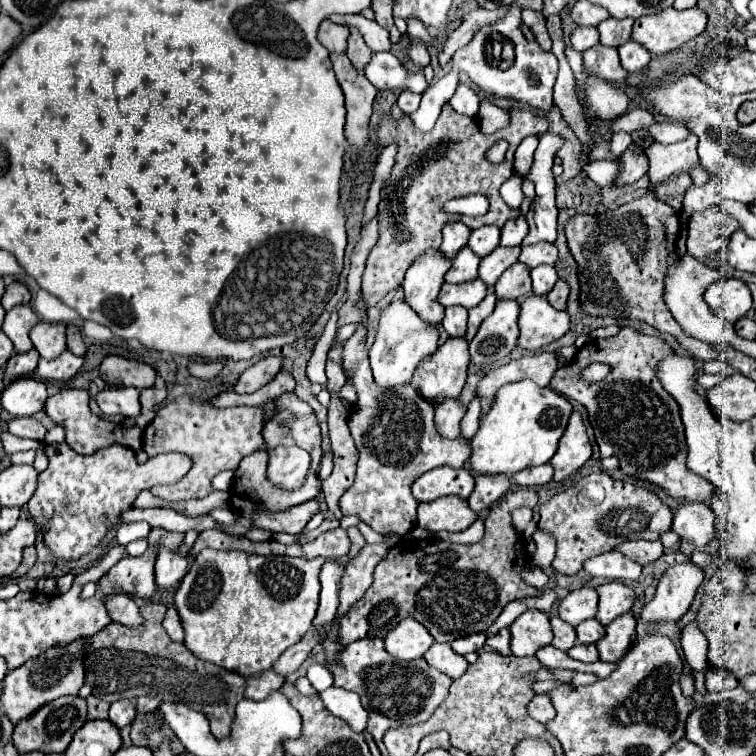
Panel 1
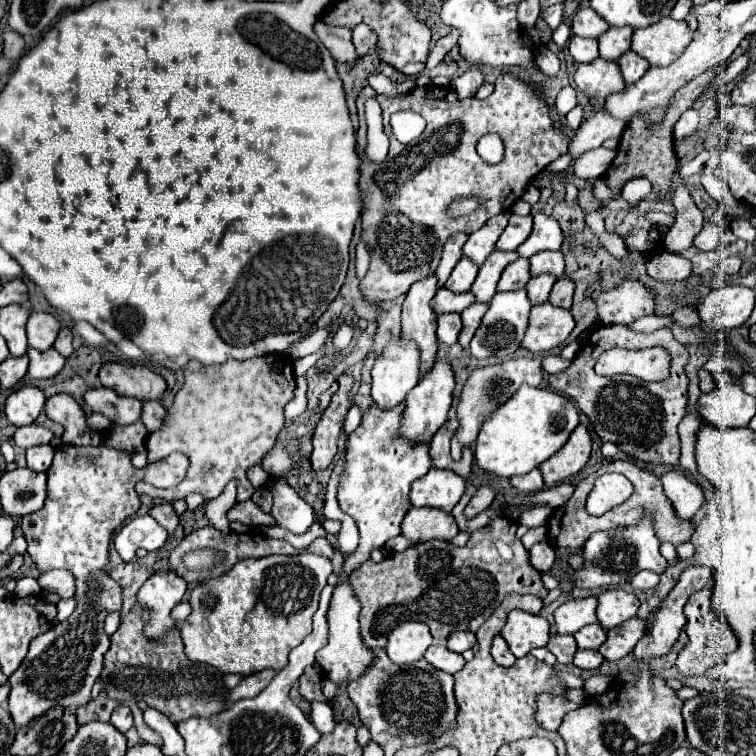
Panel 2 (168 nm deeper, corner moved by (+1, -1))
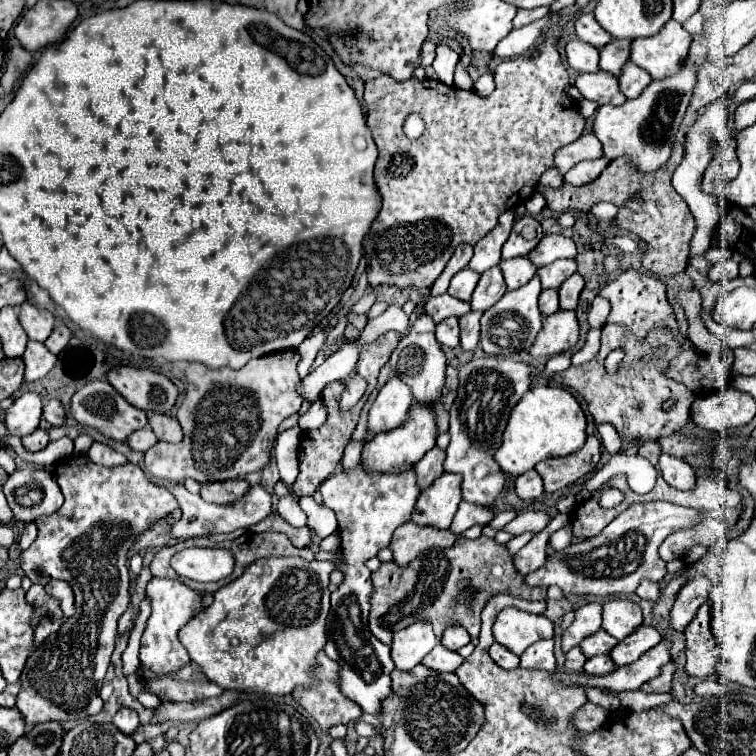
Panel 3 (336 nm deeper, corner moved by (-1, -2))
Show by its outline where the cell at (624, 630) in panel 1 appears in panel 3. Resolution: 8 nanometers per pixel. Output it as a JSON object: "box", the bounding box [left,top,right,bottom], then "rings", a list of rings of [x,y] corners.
{"box":[609,626,661,666],"rings":[[[639,626],[631,636],[627,636],[625,640],[621,640],[609,652],[609,656],[613,658],[613,662],[617,666],[625,666],[629,662],[639,660],[647,650],[651,650],[659,642],[661,642],[661,634],[655,628],[651,628],[651,626]]]}

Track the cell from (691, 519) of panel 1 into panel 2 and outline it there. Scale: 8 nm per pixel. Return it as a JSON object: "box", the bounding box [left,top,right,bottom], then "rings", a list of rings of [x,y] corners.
{"box":[661,469,705,521],"rings":[[[673,469],[667,471],[661,477],[663,489],[667,499],[673,503],[675,513],[679,513],[679,519],[691,521],[695,517],[695,513],[701,509],[705,495],[701,491],[701,487],[697,483],[693,483],[683,471]]]}

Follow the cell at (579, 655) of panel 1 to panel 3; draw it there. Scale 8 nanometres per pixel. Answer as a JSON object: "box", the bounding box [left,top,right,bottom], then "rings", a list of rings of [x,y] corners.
{"box":[585,654,615,676],"rings":[[[607,654],[593,656],[585,664],[585,674],[591,674],[591,676],[605,676],[605,674],[611,674],[613,670],[615,670],[615,662]]]}

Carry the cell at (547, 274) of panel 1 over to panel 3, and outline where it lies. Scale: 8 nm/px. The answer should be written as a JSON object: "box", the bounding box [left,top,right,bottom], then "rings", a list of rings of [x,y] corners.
{"box":[539,290,559,316],"rings":[[[543,290],[541,296],[539,296],[539,310],[549,316],[549,314],[555,314],[559,310],[559,296],[557,296],[557,290]]]}

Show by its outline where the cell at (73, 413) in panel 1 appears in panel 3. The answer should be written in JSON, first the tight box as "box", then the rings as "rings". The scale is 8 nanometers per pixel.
{"box":[43,400,65,426],"rings":[[[49,400],[45,406],[43,406],[43,418],[51,424],[51,426],[63,426],[65,424],[65,408],[59,400]]]}

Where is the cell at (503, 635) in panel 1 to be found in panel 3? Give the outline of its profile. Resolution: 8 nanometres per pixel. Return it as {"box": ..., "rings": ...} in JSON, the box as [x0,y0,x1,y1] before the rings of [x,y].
{"box":[489,642,519,670],"rings":[[[497,642],[489,648],[489,656],[491,656],[501,668],[505,668],[505,670],[511,670],[511,668],[517,668],[517,666],[519,666],[519,656],[513,654],[513,652],[509,652],[507,648],[503,648],[503,646],[497,644]]]}

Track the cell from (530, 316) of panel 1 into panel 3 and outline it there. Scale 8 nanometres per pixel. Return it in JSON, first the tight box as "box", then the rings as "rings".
{"box":[531,310,579,356],"rings":[[[559,310],[543,320],[543,328],[537,334],[531,356],[555,356],[571,350],[579,340],[579,326],[573,310]]]}

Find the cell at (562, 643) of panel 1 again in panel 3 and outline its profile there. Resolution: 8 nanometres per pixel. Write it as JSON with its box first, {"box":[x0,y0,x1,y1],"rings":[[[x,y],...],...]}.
{"box":[565,646,585,672],"rings":[[[575,646],[573,650],[569,650],[567,654],[565,654],[565,668],[567,670],[571,670],[571,672],[583,672],[583,664],[585,664],[585,654],[581,652],[581,648],[579,646]]]}

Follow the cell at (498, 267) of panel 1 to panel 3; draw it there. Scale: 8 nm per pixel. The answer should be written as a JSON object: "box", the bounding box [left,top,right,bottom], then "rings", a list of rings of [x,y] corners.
{"box":[471,266,507,312],"rings":[[[499,266],[491,268],[489,272],[483,272],[481,280],[473,292],[471,308],[475,312],[485,312],[489,306],[493,306],[503,296],[505,290],[507,290],[507,286],[505,286],[505,280],[503,280]]]}

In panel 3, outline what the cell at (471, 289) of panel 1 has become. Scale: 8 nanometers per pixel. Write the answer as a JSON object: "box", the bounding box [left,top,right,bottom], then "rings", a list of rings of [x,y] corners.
{"box":[423,294,471,324],"rings":[[[441,294],[441,296],[435,296],[435,298],[429,296],[429,300],[423,304],[423,310],[425,310],[425,314],[429,314],[433,318],[435,324],[439,324],[441,320],[445,320],[449,316],[461,318],[463,314],[467,314],[471,310],[471,304],[457,300],[449,294]]]}

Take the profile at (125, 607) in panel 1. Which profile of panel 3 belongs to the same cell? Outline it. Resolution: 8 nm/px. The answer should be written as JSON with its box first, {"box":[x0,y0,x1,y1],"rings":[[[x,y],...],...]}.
{"box":[17,456,177,726],"rings":[[[69,456],[55,468],[55,480],[65,496],[63,506],[51,514],[35,520],[39,528],[37,540],[21,552],[21,570],[31,578],[33,584],[45,586],[51,580],[65,580],[75,594],[77,614],[67,618],[63,626],[51,634],[29,658],[21,674],[21,692],[17,696],[17,708],[23,714],[27,726],[41,722],[67,722],[69,716],[81,718],[97,714],[103,708],[99,690],[103,686],[103,676],[109,666],[109,658],[115,648],[117,620],[127,610],[129,604],[129,570],[127,558],[137,536],[149,530],[155,522],[165,518],[177,508],[177,500],[165,488],[153,488],[153,482],[137,464],[123,464],[115,468],[97,466],[89,456]]]}

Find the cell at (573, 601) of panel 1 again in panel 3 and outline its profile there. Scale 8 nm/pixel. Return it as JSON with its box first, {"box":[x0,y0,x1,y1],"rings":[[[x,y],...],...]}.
{"box":[561,602,601,652],"rings":[[[591,602],[575,610],[575,622],[569,626],[569,630],[563,634],[561,648],[563,652],[569,652],[569,648],[579,646],[581,640],[595,634],[601,628],[601,604]]]}

